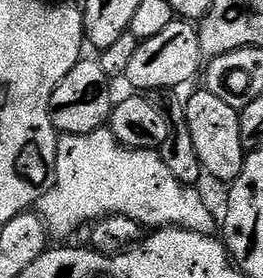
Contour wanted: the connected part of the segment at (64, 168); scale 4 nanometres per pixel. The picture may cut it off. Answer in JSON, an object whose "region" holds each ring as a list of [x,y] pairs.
{"region":[[[109,127],[97,128],[92,130],[92,134],[63,135],[59,139],[52,169],[52,183],[38,199],[36,211],[47,229],[58,236],[70,236],[81,224],[89,225],[103,216],[127,216],[150,230],[183,228],[196,234],[213,236],[216,232],[216,216],[214,220],[213,210],[206,205],[205,198],[198,190],[197,187],[181,184],[169,172],[168,166],[164,166],[157,151],[126,148],[110,133]]]}

